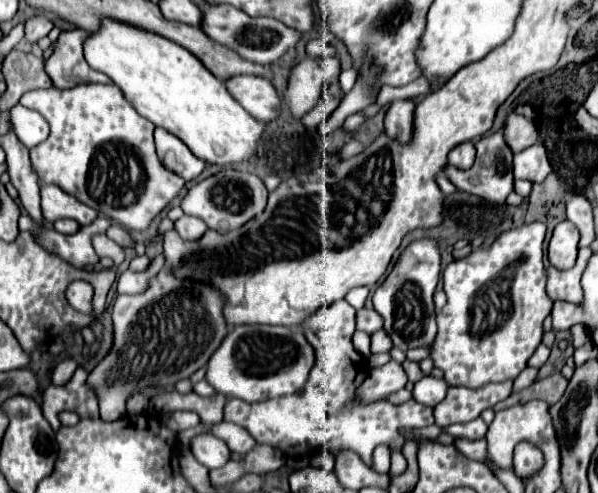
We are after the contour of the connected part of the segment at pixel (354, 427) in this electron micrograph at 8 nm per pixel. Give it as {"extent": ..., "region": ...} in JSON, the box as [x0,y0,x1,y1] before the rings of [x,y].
{"extent":[225,302,433,464],"region":[[[333,302],[325,308],[319,308],[305,324],[301,324],[305,338],[315,348],[315,366],[309,372],[305,388],[297,396],[281,396],[281,400],[267,402],[243,402],[229,400],[225,404],[225,420],[243,426],[259,444],[271,444],[285,454],[295,446],[325,446],[331,452],[341,448],[355,450],[367,464],[371,464],[371,454],[377,444],[387,444],[393,450],[403,450],[403,436],[399,434],[401,426],[421,428],[431,426],[433,408],[409,400],[405,404],[393,406],[385,400],[373,404],[357,404],[357,412],[347,412],[355,396],[355,388],[367,376],[367,362],[361,354],[355,352],[351,336],[355,332],[355,310],[345,302]]]}

